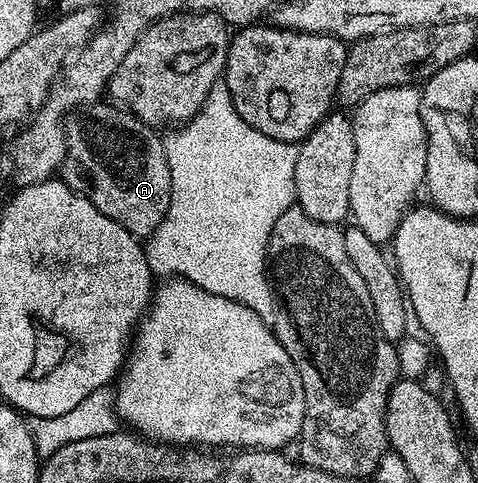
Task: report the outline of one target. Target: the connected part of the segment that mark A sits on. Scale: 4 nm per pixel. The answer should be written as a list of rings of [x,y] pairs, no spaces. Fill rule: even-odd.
[[[106,102],[90,104],[91,131],[86,131],[83,127],[66,128],[67,158],[63,160],[61,178],[73,190],[84,195],[101,213],[105,213],[105,217],[122,225],[130,235],[150,237],[157,229],[157,225],[161,225],[171,200],[171,174],[167,148],[156,128],[142,123],[131,111]]]

